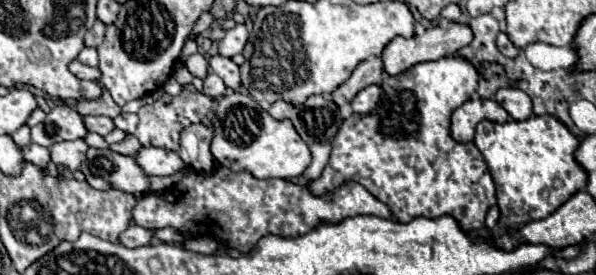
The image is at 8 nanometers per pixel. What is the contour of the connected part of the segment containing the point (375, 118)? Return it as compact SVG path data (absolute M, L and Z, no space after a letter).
M444 56L444 58L434 60L434 62L416 64L416 66L408 68L406 72L402 72L402 74L398 74L398 76L388 76L382 86L386 86L386 88L384 88L384 96L382 96L382 100L380 100L376 112L364 114L364 116L362 116L362 114L352 114L352 116L350 116L348 120L344 120L344 124L340 126L336 138L332 140L332 154L330 154L330 160L328 160L328 164L326 164L322 176L308 182L310 194L314 194L314 196L324 196L324 194L328 194L328 192L340 188L340 186L346 184L346 182L358 182L358 184L362 184L370 194L374 194L378 200L382 200L386 206L390 206L394 218L400 220L400 222L404 222L404 224L408 224L408 222L412 222L414 218L420 218L420 216L430 218L430 220L440 218L440 216L452 216L452 218L458 222L458 226L460 226L462 230L480 230L480 228L484 228L486 212L488 212L490 206L496 204L496 186L494 186L494 180L492 180L492 176L490 176L490 170L488 170L488 166L486 166L486 162L484 162L480 150L478 150L472 142L460 144L460 142L452 140L452 136L450 136L450 114L452 114L454 108L458 108L460 104L464 104L466 100L470 100L470 98L476 94L476 88L478 88L478 70L472 66L472 62L468 62L468 60L462 58L462 56Z

